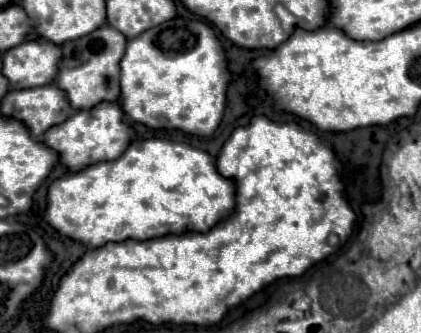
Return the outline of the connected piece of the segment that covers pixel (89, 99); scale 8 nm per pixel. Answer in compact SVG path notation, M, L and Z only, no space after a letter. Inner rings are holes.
M104 25L80 39L62 45L62 61L56 85L66 91L74 109L90 109L102 101L120 99L120 69L118 63L126 49L126 37L110 25Z

